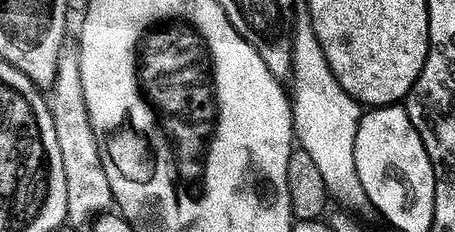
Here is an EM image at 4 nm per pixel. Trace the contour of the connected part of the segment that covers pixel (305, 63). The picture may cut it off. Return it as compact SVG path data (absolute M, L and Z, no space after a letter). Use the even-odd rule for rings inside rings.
M311 23L297 27L292 41L292 75L290 77L290 99L292 101L292 122L294 136L299 147L314 158L329 195L341 200L347 209L369 207L366 190L356 176L354 146L358 142L358 126L366 115L365 109L342 86L330 70L326 56Z

